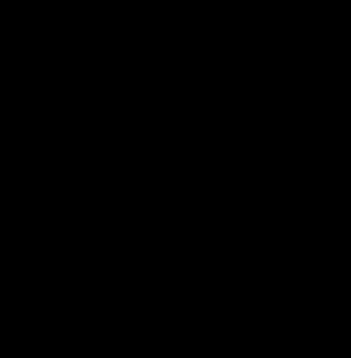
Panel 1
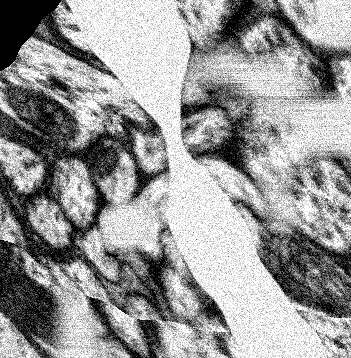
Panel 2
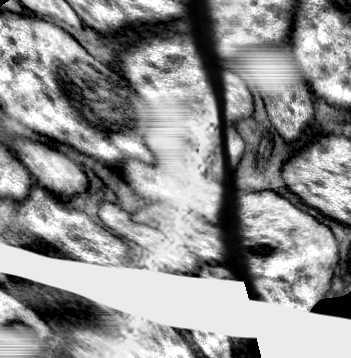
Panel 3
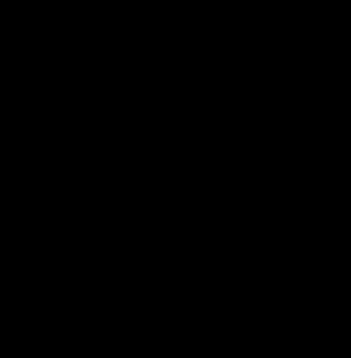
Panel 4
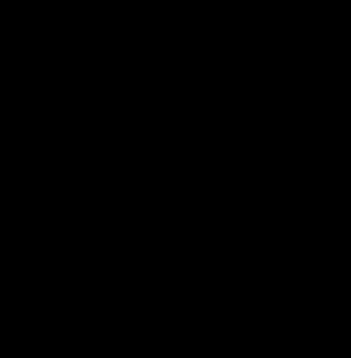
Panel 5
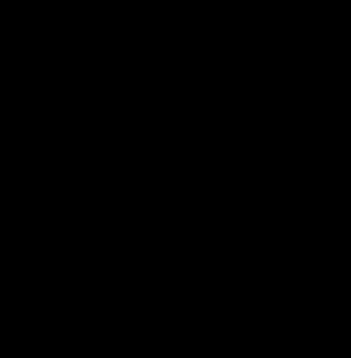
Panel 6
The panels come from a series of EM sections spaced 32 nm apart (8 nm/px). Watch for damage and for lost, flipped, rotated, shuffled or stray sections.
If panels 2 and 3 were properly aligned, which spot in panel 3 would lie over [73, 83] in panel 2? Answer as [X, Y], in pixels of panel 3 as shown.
[263, 238]

